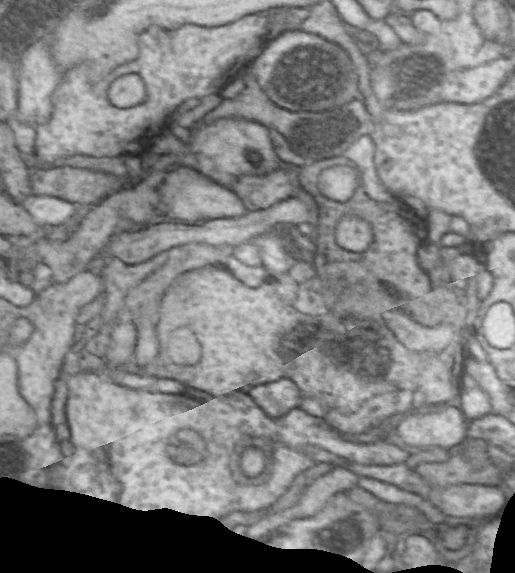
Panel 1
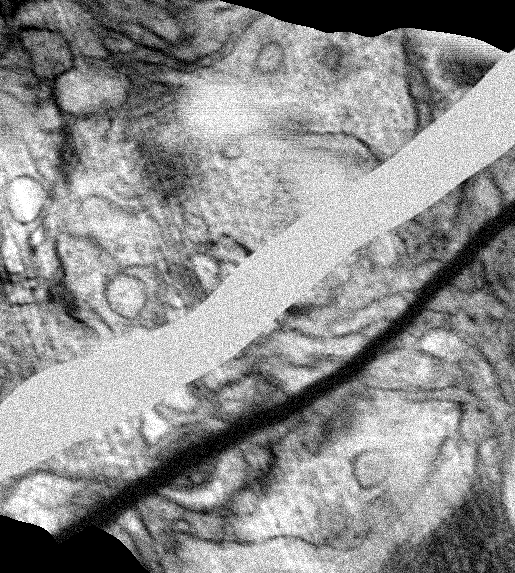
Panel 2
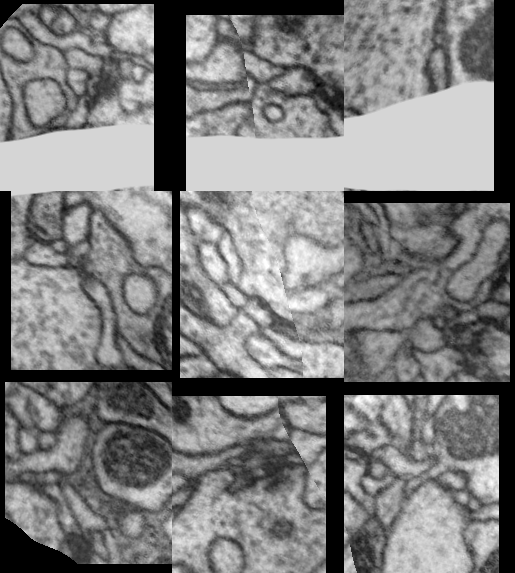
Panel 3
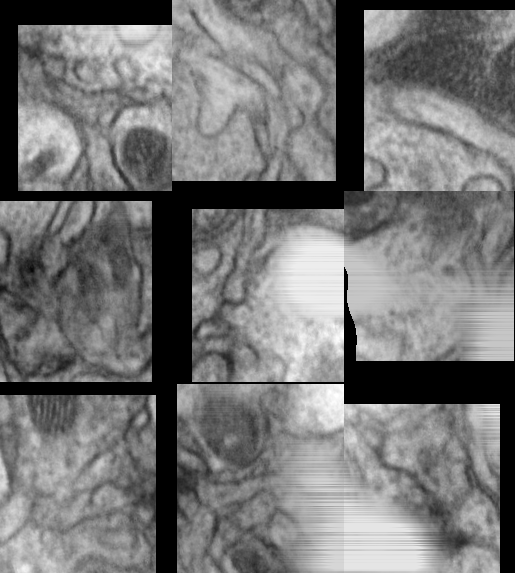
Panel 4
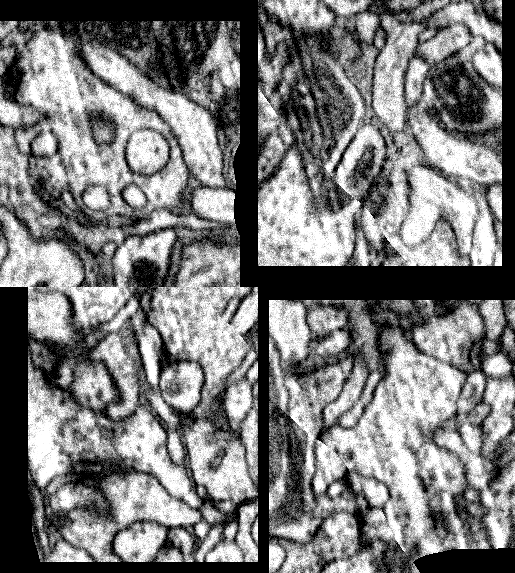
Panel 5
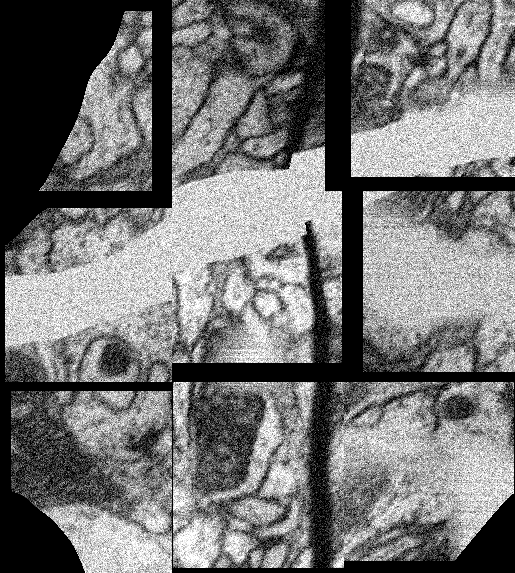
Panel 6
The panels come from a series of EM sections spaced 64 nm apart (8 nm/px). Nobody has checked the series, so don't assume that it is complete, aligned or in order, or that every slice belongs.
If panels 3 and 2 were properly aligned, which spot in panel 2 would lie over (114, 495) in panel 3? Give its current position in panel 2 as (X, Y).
(174, 497)

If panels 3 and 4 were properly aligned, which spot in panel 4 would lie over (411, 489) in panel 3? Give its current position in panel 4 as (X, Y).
(315, 436)

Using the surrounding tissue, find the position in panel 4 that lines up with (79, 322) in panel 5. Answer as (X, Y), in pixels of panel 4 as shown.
(417, 356)

